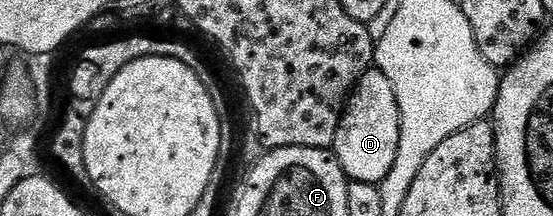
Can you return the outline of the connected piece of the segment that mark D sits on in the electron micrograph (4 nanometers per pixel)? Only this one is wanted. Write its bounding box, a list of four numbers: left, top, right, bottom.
[333,69,401,185]

